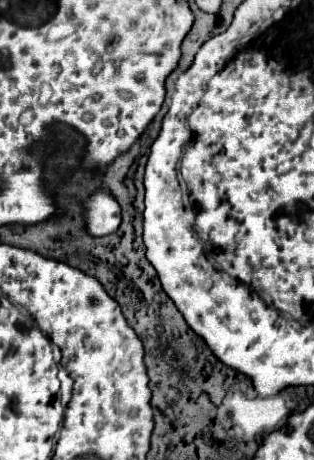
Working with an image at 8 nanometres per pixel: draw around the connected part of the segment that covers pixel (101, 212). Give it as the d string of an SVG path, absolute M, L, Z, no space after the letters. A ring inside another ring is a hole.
M98 191L86 203L86 229L94 237L110 235L120 227L120 207L106 191Z

